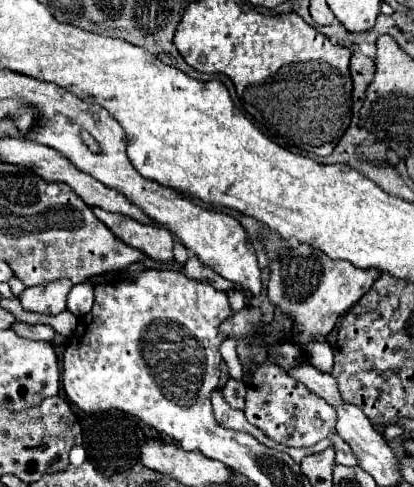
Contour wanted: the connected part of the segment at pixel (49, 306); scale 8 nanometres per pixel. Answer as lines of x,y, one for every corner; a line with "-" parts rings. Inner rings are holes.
57,280
33,288
25,288
25,292
19,296
21,304
39,314
59,314
65,310
67,294
73,288
71,280

